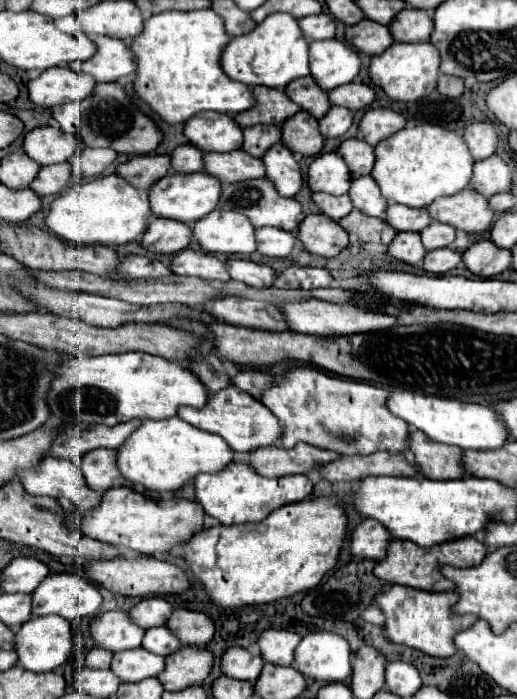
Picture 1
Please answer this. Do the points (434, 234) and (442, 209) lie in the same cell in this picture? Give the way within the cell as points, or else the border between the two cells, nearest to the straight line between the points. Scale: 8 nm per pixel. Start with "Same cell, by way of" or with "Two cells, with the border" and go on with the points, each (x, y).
Two cells, with the border (433, 220), (442, 222), (442, 224), (449, 224), (452, 228), (455, 228), (457, 231)

